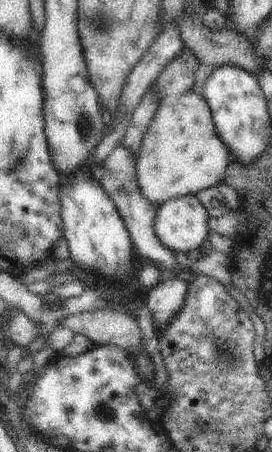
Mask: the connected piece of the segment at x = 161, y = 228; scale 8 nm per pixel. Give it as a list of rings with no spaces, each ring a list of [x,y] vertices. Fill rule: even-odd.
[[[184,196],[159,209],[156,232],[170,250],[184,252],[186,256],[202,248],[208,240],[212,232],[210,219],[199,196]]]

